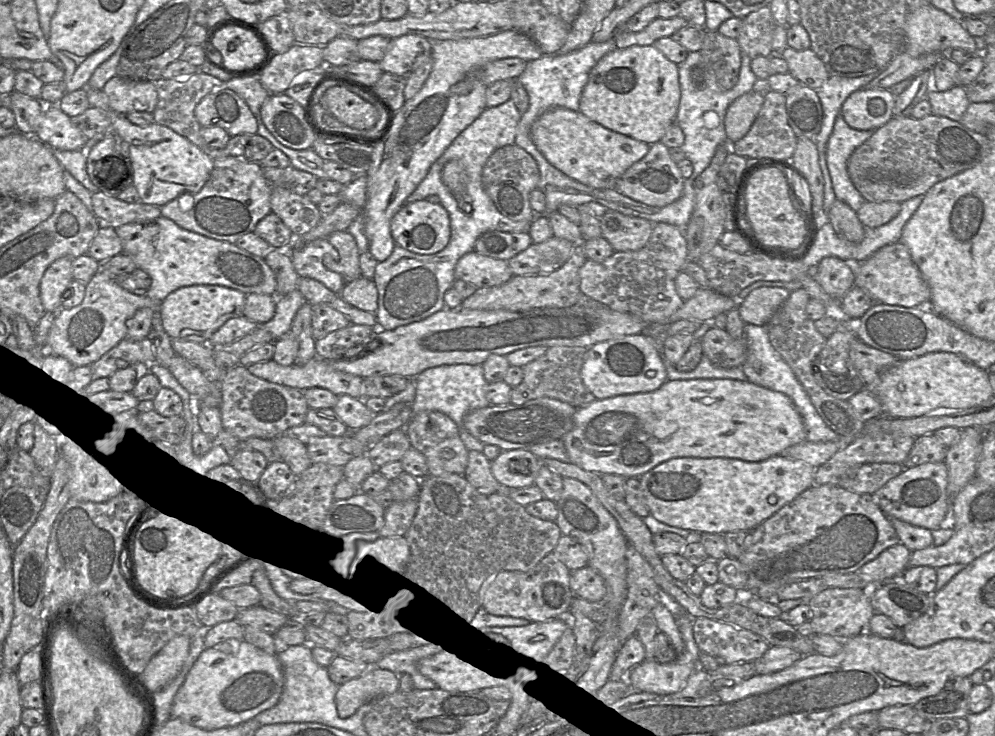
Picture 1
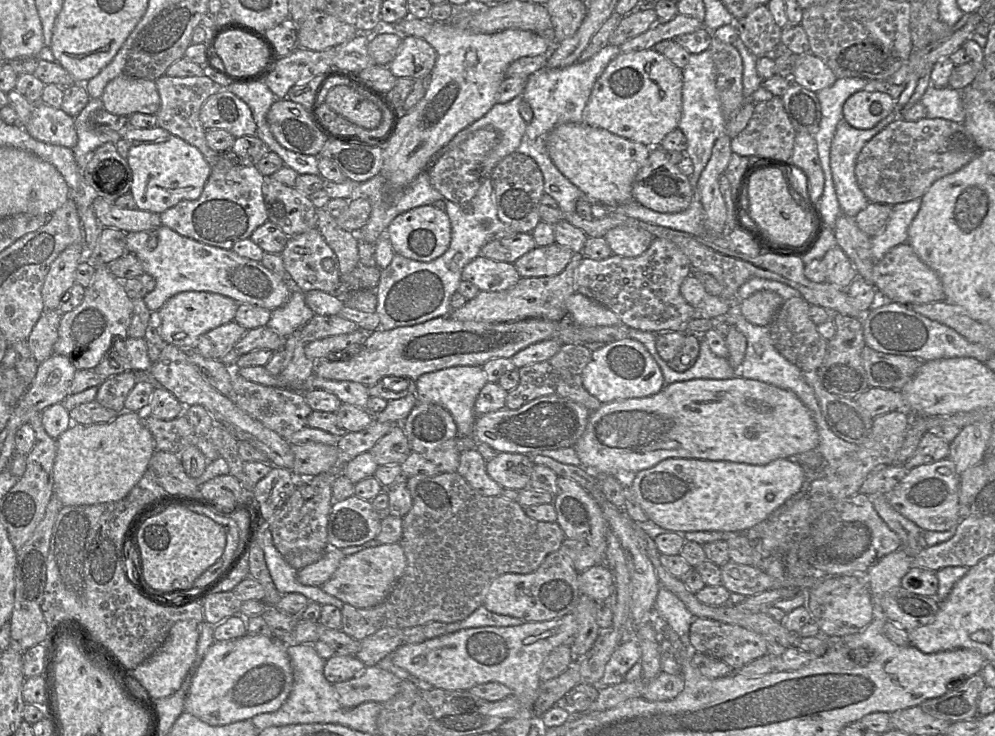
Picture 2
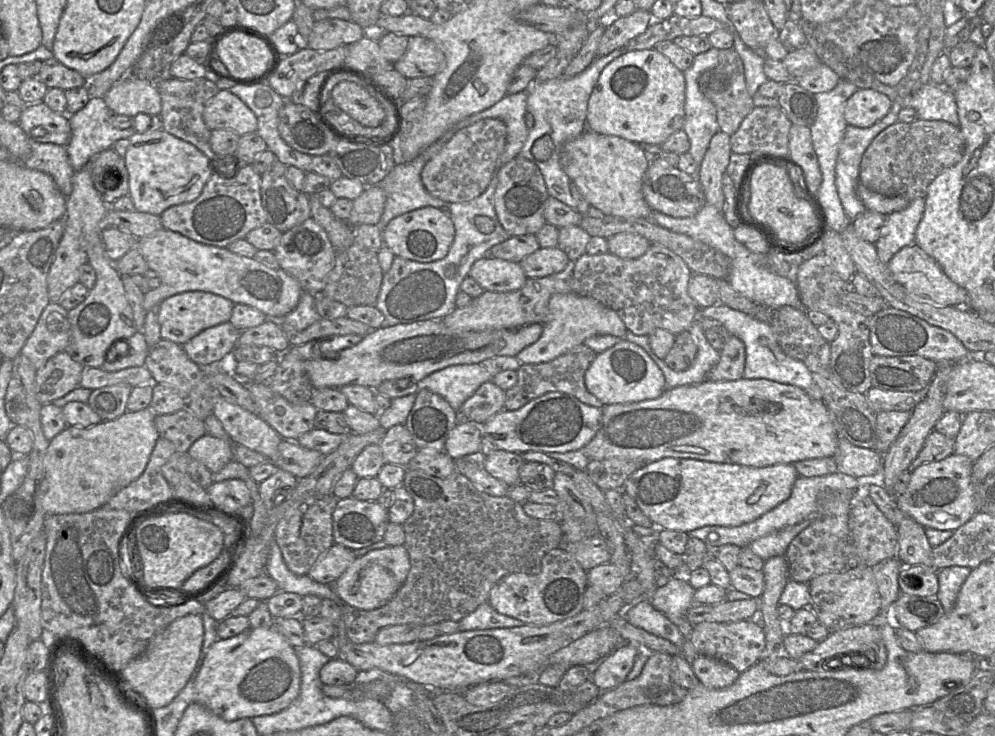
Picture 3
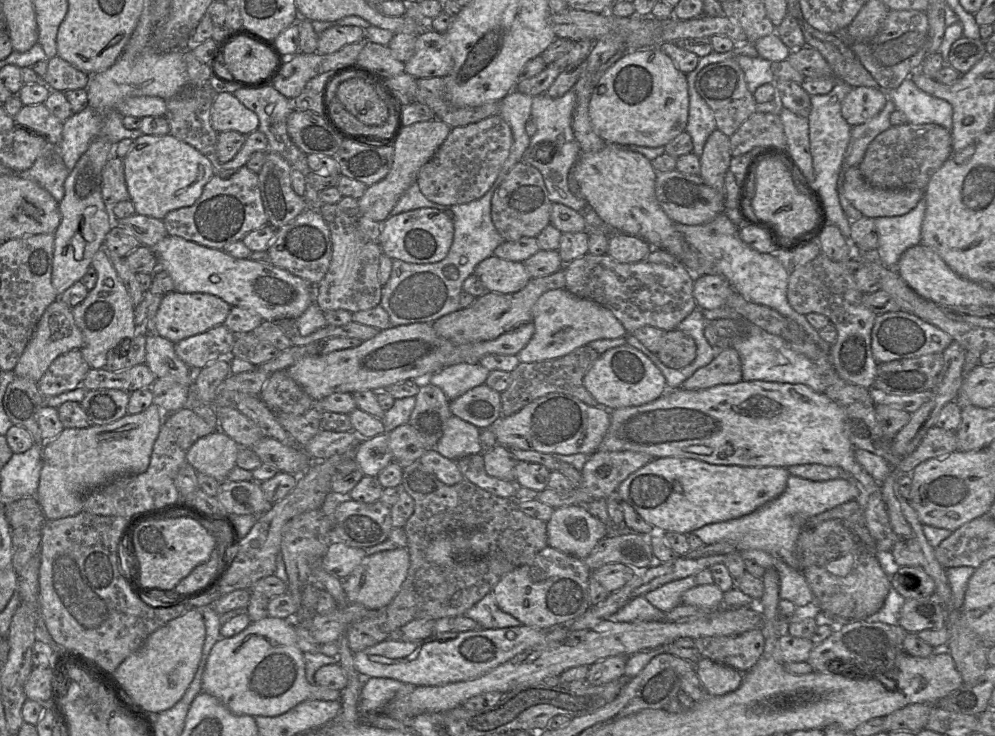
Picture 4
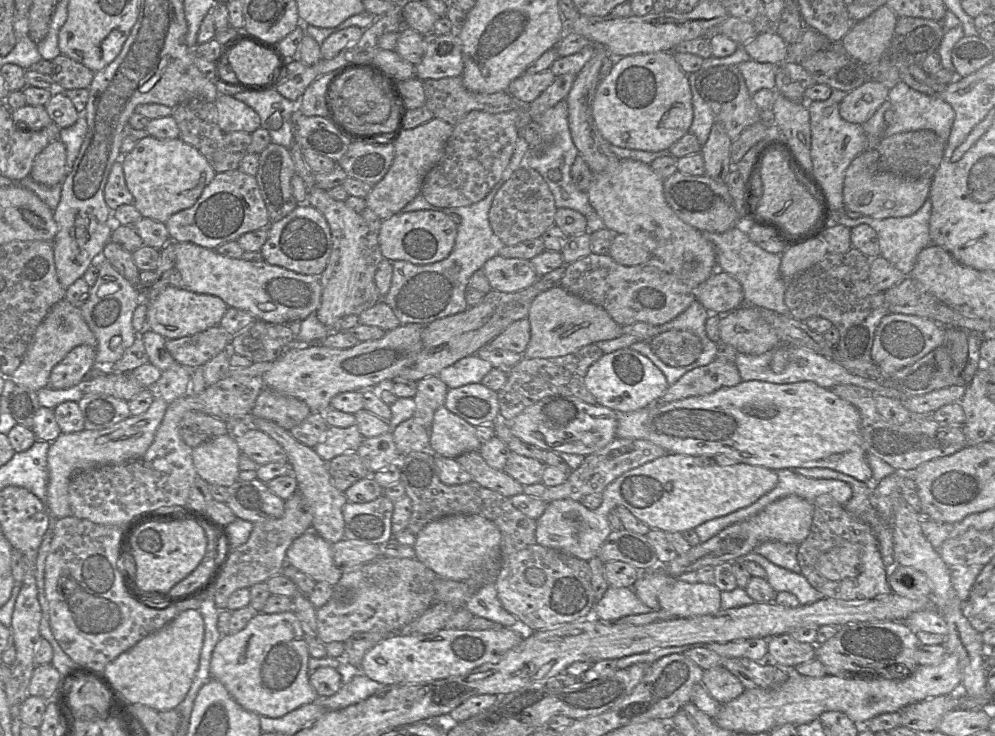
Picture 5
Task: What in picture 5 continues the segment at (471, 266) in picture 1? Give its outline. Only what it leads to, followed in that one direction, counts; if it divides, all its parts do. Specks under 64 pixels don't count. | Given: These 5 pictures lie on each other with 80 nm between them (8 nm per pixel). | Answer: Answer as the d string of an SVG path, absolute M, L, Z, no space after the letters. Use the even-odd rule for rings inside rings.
M495 256L488 260L482 270L493 290L518 292L534 284L539 276L529 260Z

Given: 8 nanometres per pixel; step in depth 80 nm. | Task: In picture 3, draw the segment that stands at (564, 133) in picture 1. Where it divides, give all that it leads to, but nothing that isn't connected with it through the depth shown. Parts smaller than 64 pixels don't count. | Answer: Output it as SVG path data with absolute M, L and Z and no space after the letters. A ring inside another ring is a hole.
M589 130L568 141L560 153L564 172L576 184L589 205L604 215L622 218L647 219L652 211L642 193L643 179L651 158L639 144Z

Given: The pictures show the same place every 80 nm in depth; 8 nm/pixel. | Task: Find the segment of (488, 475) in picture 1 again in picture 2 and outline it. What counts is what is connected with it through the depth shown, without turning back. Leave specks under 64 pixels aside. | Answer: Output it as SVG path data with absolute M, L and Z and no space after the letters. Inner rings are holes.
M470 448L460 453L457 472L479 494L499 496L503 488L488 475L486 463L476 448Z

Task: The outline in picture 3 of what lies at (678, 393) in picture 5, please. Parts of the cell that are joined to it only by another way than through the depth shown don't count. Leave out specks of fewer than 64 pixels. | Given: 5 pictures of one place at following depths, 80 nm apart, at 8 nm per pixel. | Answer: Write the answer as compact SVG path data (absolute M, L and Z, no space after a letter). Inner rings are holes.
M731 335L720 351L719 362L711 369L706 381L735 381L743 378L745 361L745 344Z

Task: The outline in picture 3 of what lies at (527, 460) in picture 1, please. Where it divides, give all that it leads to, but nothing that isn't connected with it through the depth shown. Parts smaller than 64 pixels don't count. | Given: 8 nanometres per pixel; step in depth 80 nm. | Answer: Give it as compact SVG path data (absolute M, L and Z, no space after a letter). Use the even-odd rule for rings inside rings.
M497 449L485 458L487 472L509 487L520 484L519 469L525 463L521 454Z

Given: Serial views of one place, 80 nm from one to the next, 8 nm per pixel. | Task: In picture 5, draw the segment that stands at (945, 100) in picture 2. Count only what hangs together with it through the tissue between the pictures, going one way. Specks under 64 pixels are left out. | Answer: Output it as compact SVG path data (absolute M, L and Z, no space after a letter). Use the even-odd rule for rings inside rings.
M900 81L888 93L895 112L894 123L886 126L884 137L917 130L932 130L948 141L955 119L952 106L942 99L912 89Z

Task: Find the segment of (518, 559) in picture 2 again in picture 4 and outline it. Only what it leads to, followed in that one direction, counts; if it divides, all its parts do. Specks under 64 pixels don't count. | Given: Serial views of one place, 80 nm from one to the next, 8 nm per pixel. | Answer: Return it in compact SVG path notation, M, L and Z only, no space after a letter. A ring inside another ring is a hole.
M420 460L414 461L412 464L403 468L402 476L402 488L412 497L414 501L414 512L407 520L405 526L403 527L407 535L407 550L410 558L410 566L408 569L407 577L402 584L397 595L392 599L392 601L386 606L373 610L370 614L364 617L362 620L353 623L349 626L347 631L349 648L353 653L362 651L368 647L374 646L390 636L390 634L396 629L402 627L412 620L417 619L440 619L444 617L455 618L457 616L462 616L464 613L479 602L486 594L491 592L494 586L499 582L503 575L512 571L518 566L531 563L538 552L548 546L547 542L547 522L533 518L521 511L518 505L518 501L512 498L503 498L491 494L490 492L478 487L474 483L470 482L468 479L464 478L461 482L455 485L446 485L441 482L436 475L428 470ZM435 538L430 547L430 559L435 561L439 565L429 562L426 559L425 552L430 541Z

